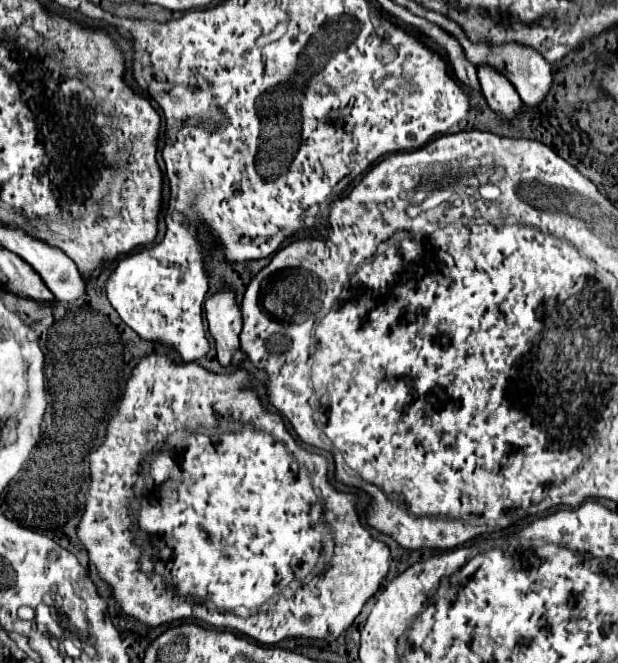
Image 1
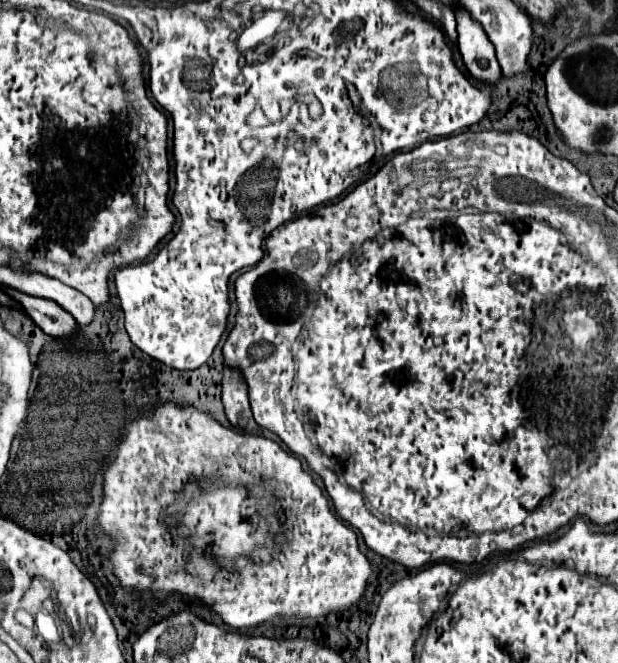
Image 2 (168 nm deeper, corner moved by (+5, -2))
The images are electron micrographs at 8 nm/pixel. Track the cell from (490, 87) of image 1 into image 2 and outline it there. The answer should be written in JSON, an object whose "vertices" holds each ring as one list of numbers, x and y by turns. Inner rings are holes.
{"vertices":[[463,8,455,12,455,18,457,18,457,32,459,32,457,46,469,74,479,82,495,86,503,78,503,74,495,58,493,44,489,42,481,24,471,20]]}

